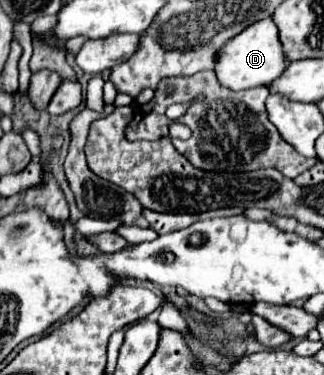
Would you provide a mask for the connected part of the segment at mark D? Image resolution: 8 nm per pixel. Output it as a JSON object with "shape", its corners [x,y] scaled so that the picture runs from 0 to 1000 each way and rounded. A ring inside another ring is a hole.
{"shape":[[[809,51],[759,72],[735,99],[722,99],[722,109],[704,109],[704,120],[673,147],[667,200],[673,216],[685,216],[685,227],[698,227],[704,237],[753,243],[796,227],[833,227],[852,205],[877,195],[889,168],[895,163],[883,157],[883,141],[858,99],[858,72],[846,67],[840,51]]]}

